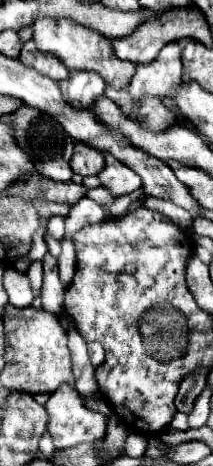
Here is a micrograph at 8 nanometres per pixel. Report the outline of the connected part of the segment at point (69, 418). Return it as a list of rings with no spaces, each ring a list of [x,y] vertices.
[[[60,385],[48,399],[46,403],[46,411],[48,411],[48,431],[54,439],[54,447],[56,449],[68,449],[80,443],[92,443],[98,441],[106,435],[106,423],[108,417],[102,413],[96,413],[92,409],[88,409],[80,397],[80,393],[72,387],[72,385]]]

